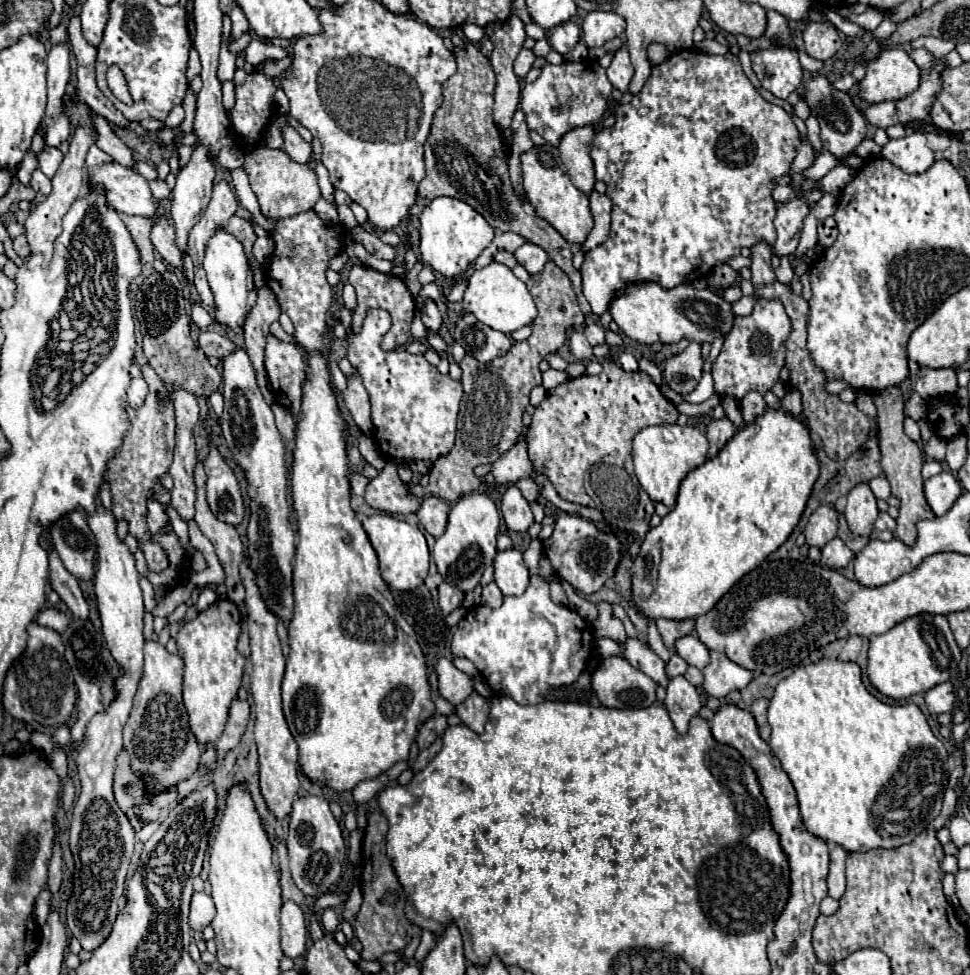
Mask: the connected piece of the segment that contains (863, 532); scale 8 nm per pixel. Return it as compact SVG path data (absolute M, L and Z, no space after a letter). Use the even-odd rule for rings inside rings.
M857 484L847 494L847 506L843 510L849 530L859 536L871 536L873 522L877 518L877 498L873 496L869 484Z

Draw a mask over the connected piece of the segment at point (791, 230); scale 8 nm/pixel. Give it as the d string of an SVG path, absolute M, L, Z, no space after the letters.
M803 194L777 206L777 214L775 214L777 240L773 244L773 254L781 258L797 250L799 236L803 230L803 220L807 218L807 214L809 214L809 206Z

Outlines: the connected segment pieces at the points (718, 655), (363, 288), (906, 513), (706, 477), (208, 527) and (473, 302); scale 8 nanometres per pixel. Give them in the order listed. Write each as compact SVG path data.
M709 652L711 662L703 668L703 690L709 696L725 698L731 690L743 690L751 682L751 672L737 666L723 652Z
M353 266L351 272L349 272L349 282L351 286L355 288L357 292L357 308L353 310L353 320L351 320L351 328L353 332L359 332L361 330L361 324L363 324L363 318L365 318L365 312L369 308L383 308L391 314L393 318L393 326L391 330L383 336L381 340L381 348L383 350L395 350L403 344L407 344L411 340L411 334L409 334L409 326L413 322L413 316L415 316L415 302L413 302L413 296L409 294L405 282L393 274L381 274L373 268L367 268L367 266Z
M889 386L881 392L873 394L873 404L877 408L877 440L879 440L879 452L881 452L881 470L885 472L887 482L891 484L891 494L901 500L899 516L897 516L897 528L895 534L901 542L913 544L915 540L915 522L923 518L933 518L933 510L925 502L923 496L923 478L921 478L921 466L923 466L923 450L917 442L913 442L903 432L903 394L899 386Z
M767 406L759 418L737 430L715 458L697 466L683 478L675 508L659 526L651 528L641 542L641 550L631 568L633 600L639 612L651 620L685 620L709 612L743 574L757 568L789 538L805 510L819 466L807 424L787 414L783 408Z
M197 462L195 472L193 472L193 480L195 480L195 486L197 486L195 522L197 522L199 530L211 540L219 560L223 562L225 576L227 576L225 584L227 584L229 598L235 604L241 604L243 598L245 598L245 588L243 588L241 578L239 578L239 564L243 560L243 546L241 546L239 534L237 534L235 526L217 520L217 516L213 516L213 512L209 510L207 496L205 496L207 476L203 472L203 462Z
M491 262L483 270L473 270L469 276L469 286L463 296L463 308L465 312L471 312L481 320L483 324L491 326L493 330L511 334L523 326L529 326L537 316L537 306L533 302L533 296L529 294L527 286L513 276L513 272L497 262Z

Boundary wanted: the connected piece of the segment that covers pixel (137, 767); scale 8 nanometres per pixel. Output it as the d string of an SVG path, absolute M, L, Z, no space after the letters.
M145 642L145 666L131 714L123 726L123 748L129 752L131 770L143 780L147 794L169 792L183 780L189 780L201 758L199 742L189 728L189 716L181 700L183 660L169 654L159 642Z

